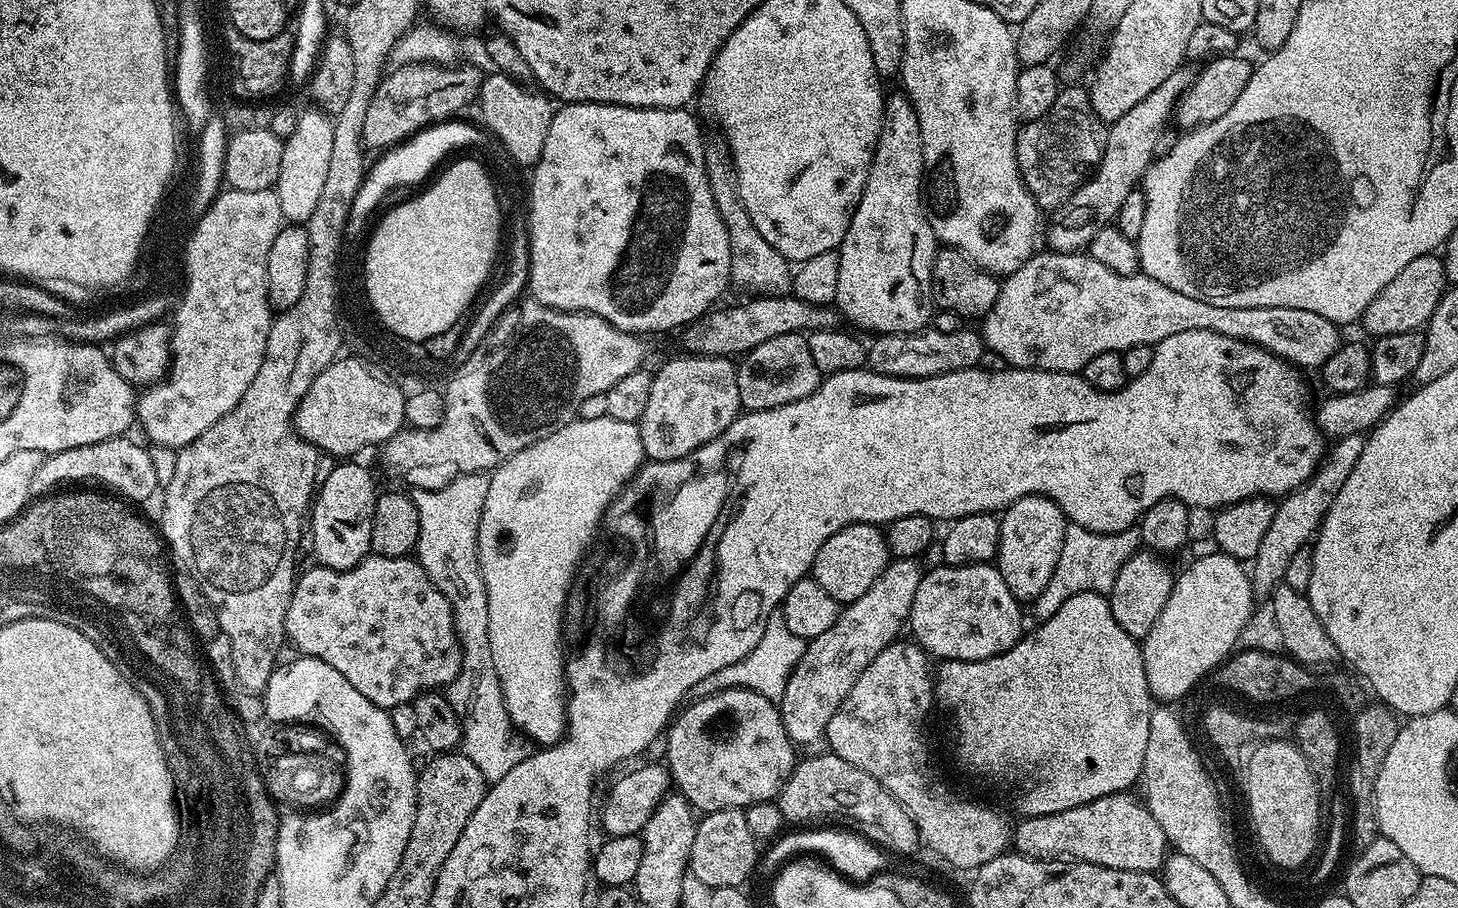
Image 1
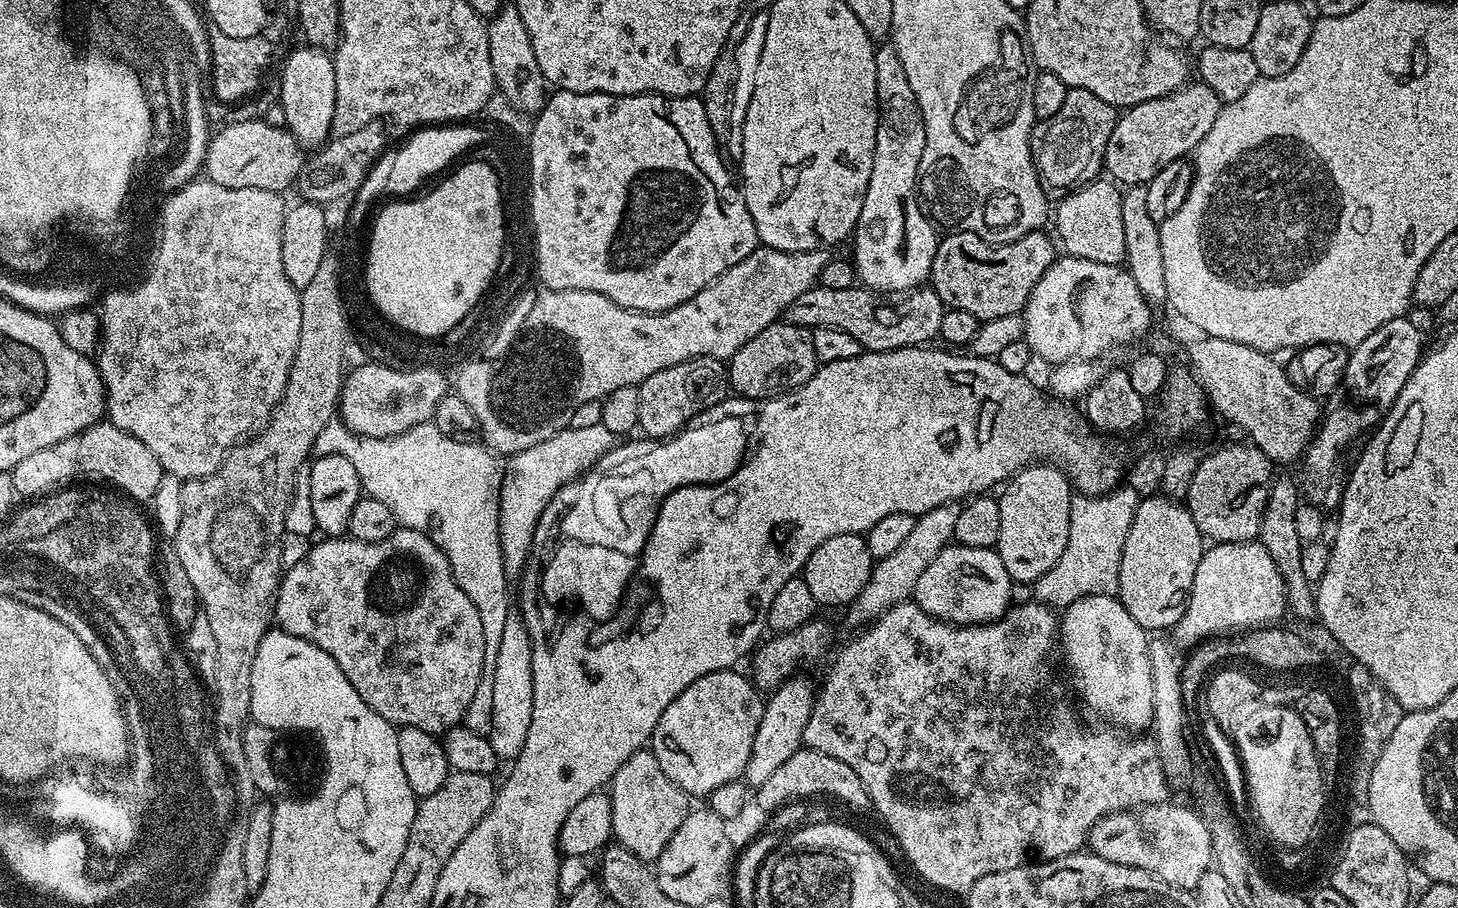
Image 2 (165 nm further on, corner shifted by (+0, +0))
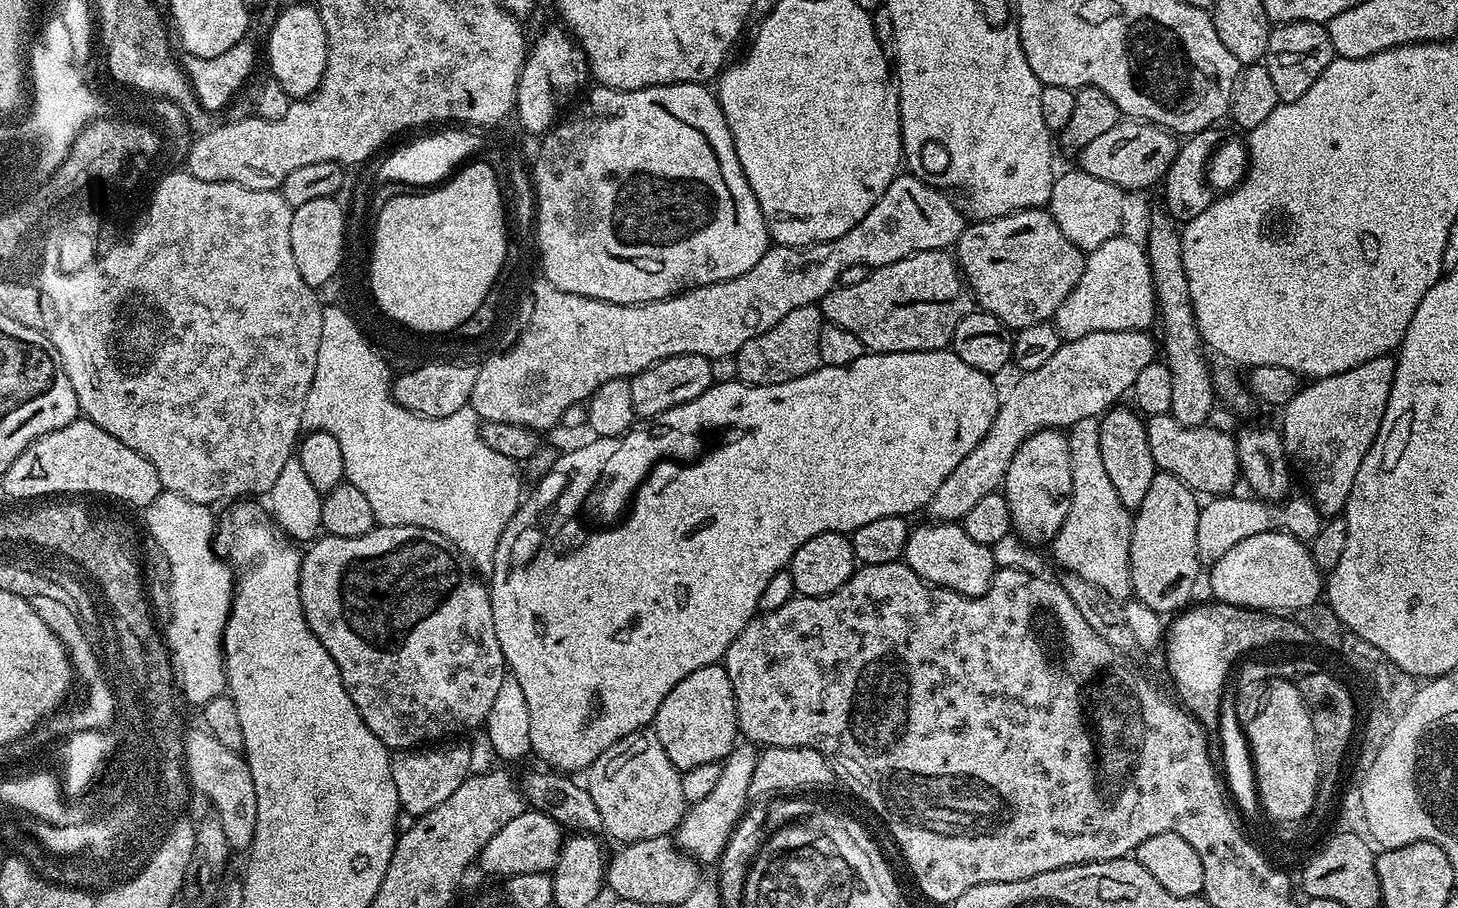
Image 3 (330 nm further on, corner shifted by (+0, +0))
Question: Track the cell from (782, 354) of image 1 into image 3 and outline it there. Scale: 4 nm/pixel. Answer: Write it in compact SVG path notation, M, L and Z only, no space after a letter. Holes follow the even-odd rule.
M817 305L798 306L798 310L790 310L790 314L782 318L782 322L770 326L766 334L758 334L758 338L750 338L746 346L736 351L735 375L746 384L770 386L790 382L816 371L821 367L818 337L821 336L825 323L824 315Z

